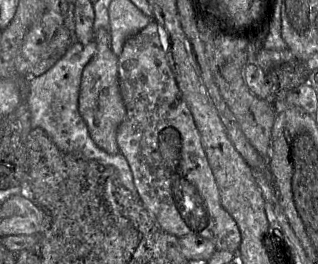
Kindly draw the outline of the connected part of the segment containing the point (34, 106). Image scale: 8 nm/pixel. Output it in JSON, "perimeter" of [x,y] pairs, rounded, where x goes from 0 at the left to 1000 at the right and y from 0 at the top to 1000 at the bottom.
{"perimeter":[[[299,144],[274,170],[261,170],[248,155],[233,152],[211,201],[148,273],[88,299],[88,405],[97,485],[135,489],[195,576],[245,583],[267,602],[308,606],[362,633],[390,708],[425,746],[437,746],[409,625],[393,591],[384,580],[343,583],[318,564],[283,515],[277,481],[248,424],[248,352],[258,277],[267,250],[296,216],[302,193],[305,163]]]}

